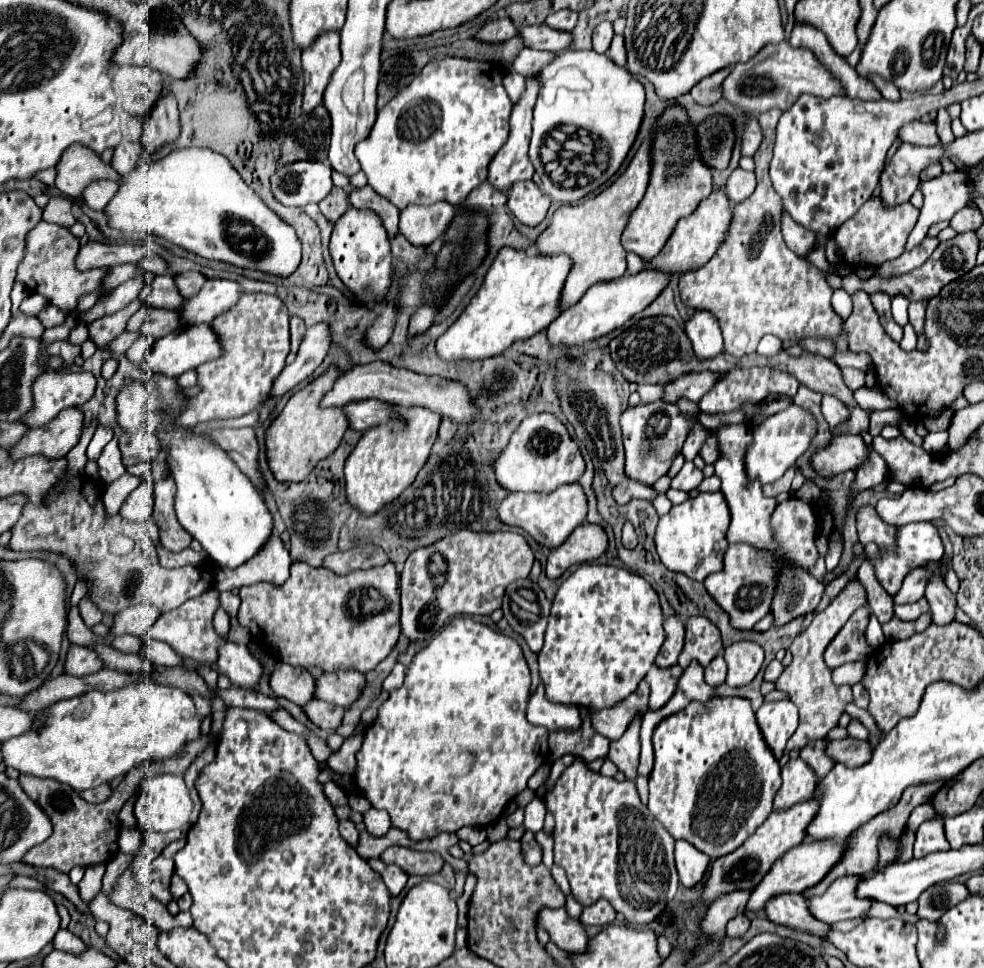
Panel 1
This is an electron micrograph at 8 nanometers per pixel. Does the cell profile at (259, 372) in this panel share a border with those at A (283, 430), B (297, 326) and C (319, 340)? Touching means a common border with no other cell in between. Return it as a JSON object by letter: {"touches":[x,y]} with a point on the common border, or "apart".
{"A":"apart","B":{"touches":[289,333]},"C":{"touches":[275,379]}}

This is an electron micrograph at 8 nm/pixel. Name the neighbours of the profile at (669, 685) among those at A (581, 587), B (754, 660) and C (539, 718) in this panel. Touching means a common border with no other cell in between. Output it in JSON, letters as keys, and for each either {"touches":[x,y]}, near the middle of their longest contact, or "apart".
{"A":{"touches":[649,670]},"B":"apart","C":"apart"}

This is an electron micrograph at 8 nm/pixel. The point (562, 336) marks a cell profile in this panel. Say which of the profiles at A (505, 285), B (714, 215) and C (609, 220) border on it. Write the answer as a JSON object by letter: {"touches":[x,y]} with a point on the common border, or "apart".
{"A":{"touches":[554,319]},"B":{"touches":[661,270]},"C":{"touches":[592,285]}}

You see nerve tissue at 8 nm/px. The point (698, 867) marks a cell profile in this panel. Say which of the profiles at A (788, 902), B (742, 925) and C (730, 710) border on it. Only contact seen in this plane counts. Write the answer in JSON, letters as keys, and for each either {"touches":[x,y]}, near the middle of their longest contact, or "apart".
{"A":"apart","B":"apart","C":{"touches":[696,848]}}

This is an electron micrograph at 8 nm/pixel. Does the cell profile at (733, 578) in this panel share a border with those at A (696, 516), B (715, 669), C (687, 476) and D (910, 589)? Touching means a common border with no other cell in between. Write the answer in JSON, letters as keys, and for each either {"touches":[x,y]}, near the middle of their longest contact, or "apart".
{"A":{"touches":[722,564]},"B":"apart","C":"apart","D":"apart"}

